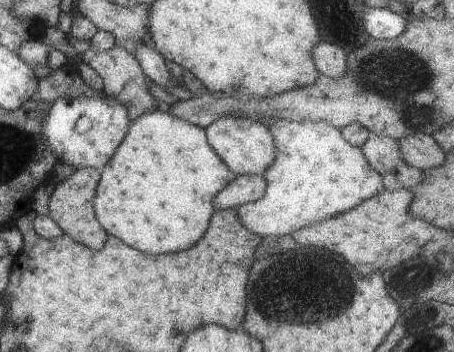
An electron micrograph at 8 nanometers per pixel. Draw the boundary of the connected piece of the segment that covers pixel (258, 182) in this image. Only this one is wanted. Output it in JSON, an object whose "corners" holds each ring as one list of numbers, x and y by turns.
{"corners":[[245,174,235,176,219,193,212,199,214,211,224,210,251,203,262,197,266,188,265,178,257,174]]}

